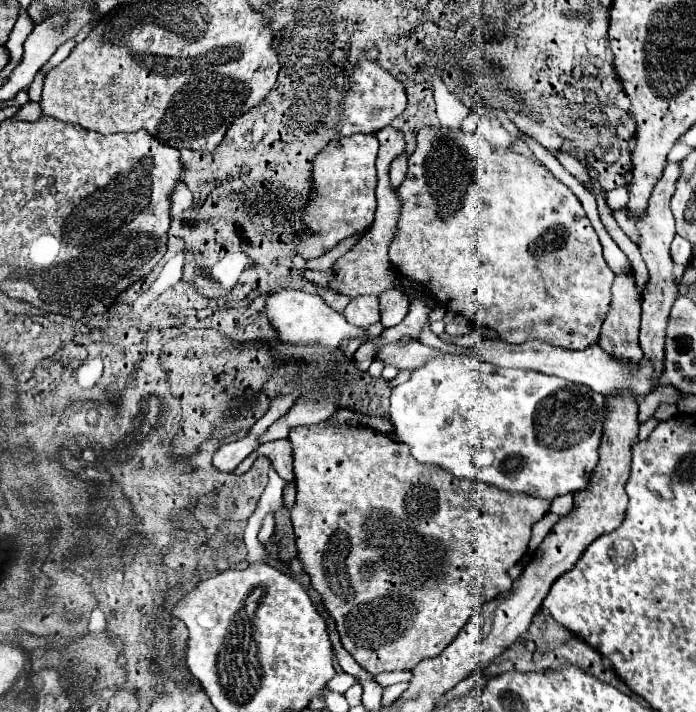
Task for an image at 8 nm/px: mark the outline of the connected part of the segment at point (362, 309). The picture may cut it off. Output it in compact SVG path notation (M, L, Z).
M357 296L346 307L348 323L356 327L366 327L380 319L378 313L378 298L376 296Z

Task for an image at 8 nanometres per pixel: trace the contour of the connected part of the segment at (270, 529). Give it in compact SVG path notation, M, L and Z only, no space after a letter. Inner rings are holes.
M270 513L270 515L264 519L264 523L262 523L262 529L260 529L260 533L258 533L258 539L260 539L260 543L266 543L272 535L274 535L274 515Z

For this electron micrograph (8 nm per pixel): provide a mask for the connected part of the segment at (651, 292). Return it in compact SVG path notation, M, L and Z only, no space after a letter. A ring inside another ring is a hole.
M666 165L664 175L660 177L660 183L656 183L650 199L648 199L648 215L644 219L634 219L636 229L640 231L640 243L638 249L642 253L642 259L648 265L650 271L650 281L646 285L644 293L644 303L642 303L642 325L640 325L640 347L648 351L648 359L654 365L654 375L652 383L656 385L660 375L662 375L662 361L664 361L664 329L666 329L666 319L670 315L672 303L678 299L678 283L674 275L674 261L670 257L670 243L674 239L674 219L672 219L672 209L670 209L670 197L674 193L676 179L680 175L678 165Z

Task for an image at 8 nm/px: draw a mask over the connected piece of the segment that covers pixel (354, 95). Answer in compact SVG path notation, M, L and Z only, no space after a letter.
M364 61L364 67L356 67L352 81L354 81L354 85L346 93L344 113L342 113L342 119L336 127L336 131L340 135L376 133L406 109L404 85L400 81L396 81L388 71L380 69L376 63Z

